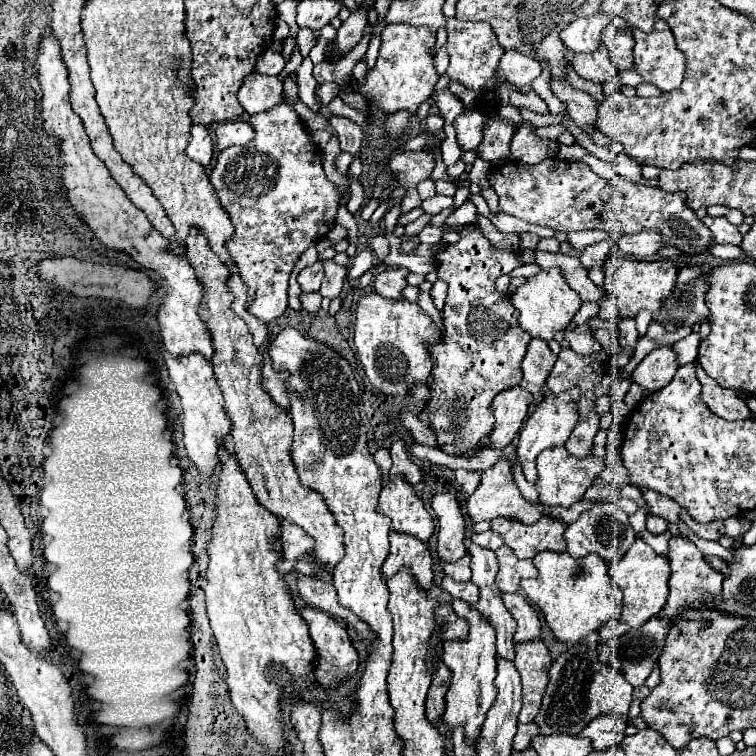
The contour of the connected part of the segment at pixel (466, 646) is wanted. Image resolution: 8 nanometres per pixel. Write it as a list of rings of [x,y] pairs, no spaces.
[[[454,600],[452,602],[456,614],[460,618],[466,618],[470,624],[470,634],[462,642],[446,642],[444,644],[444,664],[452,670],[452,684],[446,694],[446,708],[442,714],[442,722],[454,730],[458,726],[464,728],[466,738],[476,744],[476,738],[480,734],[480,728],[484,724],[486,712],[490,710],[492,702],[496,700],[496,646],[494,646],[494,630],[492,626],[476,612],[470,608],[468,602],[464,600]]]

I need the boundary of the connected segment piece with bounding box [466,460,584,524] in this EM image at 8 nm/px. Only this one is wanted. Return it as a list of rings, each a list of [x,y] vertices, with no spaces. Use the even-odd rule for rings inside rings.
[[[500,460],[496,466],[488,468],[486,472],[482,472],[482,478],[480,478],[480,484],[476,488],[476,492],[468,498],[466,502],[466,508],[468,508],[468,516],[474,524],[478,522],[490,522],[494,518],[512,518],[516,522],[522,522],[522,524],[536,524],[540,520],[540,516],[554,516],[554,518],[562,518],[566,524],[572,524],[576,522],[576,518],[584,512],[584,504],[582,508],[548,508],[548,506],[534,506],[530,502],[526,502],[522,496],[520,496],[520,490],[516,488],[514,480],[512,480],[512,472],[510,472],[510,464],[506,460]]]

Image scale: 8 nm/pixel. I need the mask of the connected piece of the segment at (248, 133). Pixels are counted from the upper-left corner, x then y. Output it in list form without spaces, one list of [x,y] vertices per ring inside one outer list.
[[[232,120],[232,122],[218,124],[214,134],[216,134],[216,146],[224,150],[234,144],[248,144],[254,136],[254,130],[244,120]]]

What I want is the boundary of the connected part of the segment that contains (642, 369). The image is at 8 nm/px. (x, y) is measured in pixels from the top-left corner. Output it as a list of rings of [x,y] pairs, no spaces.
[[[654,348],[632,372],[632,382],[648,392],[664,388],[676,374],[676,354],[672,348]]]

